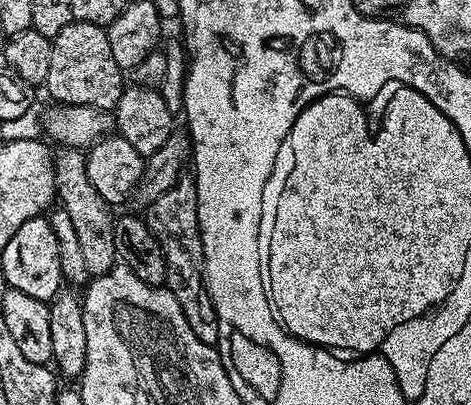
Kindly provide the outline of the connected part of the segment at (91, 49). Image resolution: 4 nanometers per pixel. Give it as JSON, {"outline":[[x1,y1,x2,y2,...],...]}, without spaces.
{"outline":[[73,22,63,28,58,34,53,35,52,64,48,68,44,90,47,90,54,97,53,101,55,103,65,104,67,106,94,106,97,110,113,111,124,89,122,77,124,77,124,71,122,67,116,64,116,60,112,56,110,35,99,23]]}

